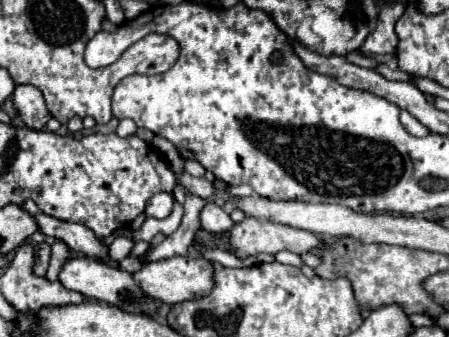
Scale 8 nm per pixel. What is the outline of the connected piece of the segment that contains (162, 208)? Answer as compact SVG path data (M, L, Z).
M160 192L160 194L152 196L150 202L146 204L146 216L166 218L166 216L170 216L172 206L174 206L174 196L168 192Z

